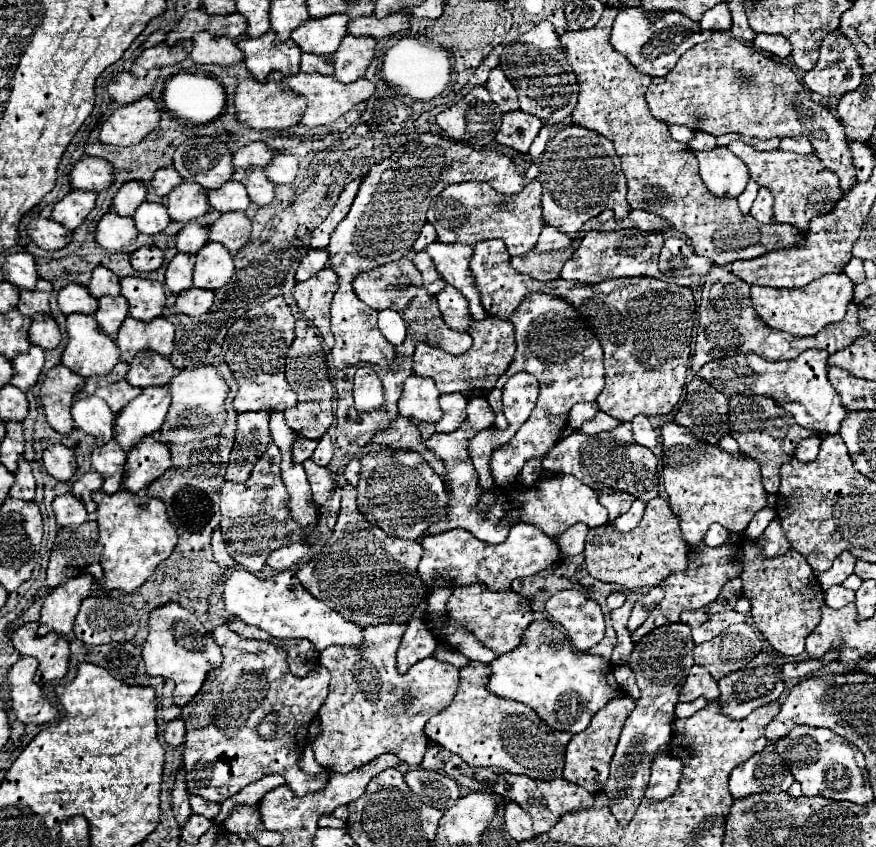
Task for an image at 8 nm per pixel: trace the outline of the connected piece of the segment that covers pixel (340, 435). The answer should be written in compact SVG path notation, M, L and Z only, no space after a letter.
M362 364L342 368L334 376L336 390L338 390L334 444L336 444L336 452L340 450L342 454L356 454L360 446L370 442L372 430L376 430L376 426L386 426L388 420L392 420L392 414L398 414L396 406L386 406L384 408L386 412L376 412L376 414L356 412L352 402L352 378L358 366Z

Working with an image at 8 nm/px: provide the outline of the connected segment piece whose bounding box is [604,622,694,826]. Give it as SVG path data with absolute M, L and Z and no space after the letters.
M674 622L658 626L650 634L646 634L640 642L636 642L630 658L626 660L626 666L636 674L636 684L640 686L642 696L622 728L618 748L610 762L610 776L604 788L610 800L610 810L620 822L620 826L626 826L632 820L640 800L644 798L652 760L658 754L668 752L672 738L672 728L668 726L668 714L674 714L674 706L678 704L680 682L684 682L688 670L694 664L692 650L694 642L690 636L690 628L682 622Z

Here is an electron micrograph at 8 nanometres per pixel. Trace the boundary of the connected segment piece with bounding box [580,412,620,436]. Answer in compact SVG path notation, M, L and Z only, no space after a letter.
M598 412L592 420L584 422L580 430L582 430L582 434L592 436L592 434L600 434L600 432L612 430L612 428L616 428L616 426L620 426L620 420L616 420L616 418L608 416L608 414L604 414L604 412Z

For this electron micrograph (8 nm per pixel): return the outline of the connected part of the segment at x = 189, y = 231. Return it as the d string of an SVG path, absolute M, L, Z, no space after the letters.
M196 222L186 224L176 234L176 250L178 252L196 254L196 250L200 250L200 246L204 246L206 242L208 242L208 228L206 226L200 226Z

